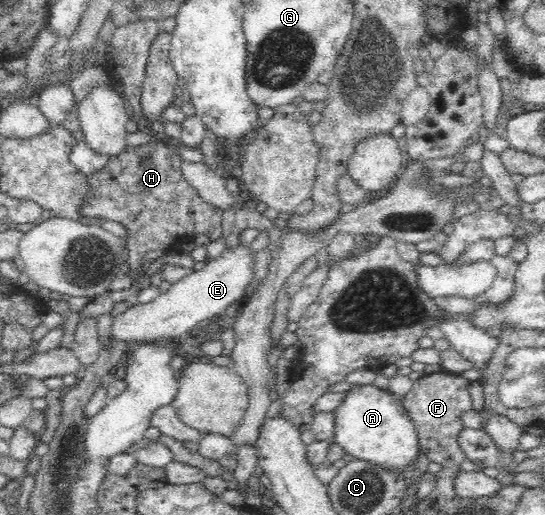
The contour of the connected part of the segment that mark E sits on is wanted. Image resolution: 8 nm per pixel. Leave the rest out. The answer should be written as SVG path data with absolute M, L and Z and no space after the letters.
M239 245L235 251L225 251L219 259L206 264L200 271L194 271L178 283L171 286L169 291L161 293L151 303L135 305L127 309L121 315L115 316L110 327L111 339L123 342L133 348L141 342L156 342L163 340L177 341L195 331L195 325L199 325L204 319L214 319L215 316L224 315L242 305L245 301L246 287L251 283L253 276L254 257L245 245Z

